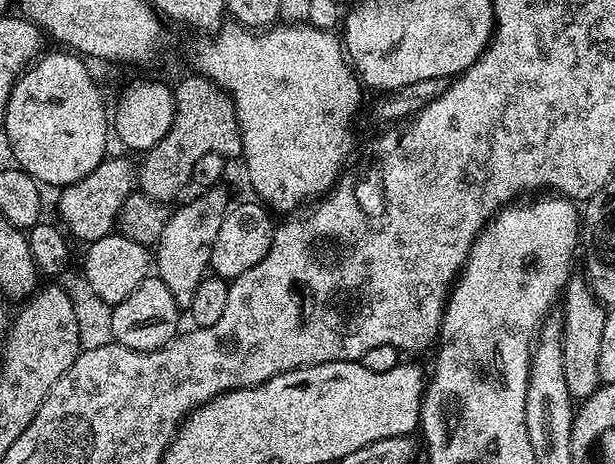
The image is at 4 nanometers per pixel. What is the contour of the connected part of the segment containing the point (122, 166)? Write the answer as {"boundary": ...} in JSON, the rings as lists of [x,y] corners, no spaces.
{"boundary":[[[105,157],[98,168],[90,172],[90,176],[82,176],[82,180],[59,191],[60,199],[56,202],[56,210],[60,213],[59,221],[63,229],[81,244],[102,240],[117,229],[116,217],[119,209],[122,208],[123,201],[134,193],[137,182],[138,170],[133,163],[131,166],[124,158]]]}

